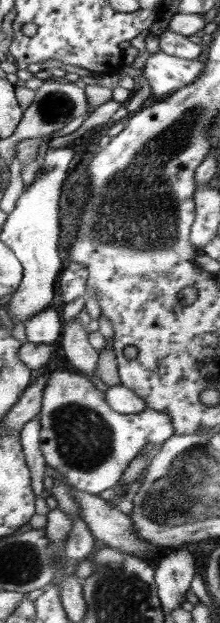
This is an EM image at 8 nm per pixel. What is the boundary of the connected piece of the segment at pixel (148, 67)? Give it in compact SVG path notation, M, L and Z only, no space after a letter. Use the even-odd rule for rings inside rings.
M163 52L151 54L142 69L152 89L152 101L167 99L177 90L199 78L204 64L199 60L183 60Z

